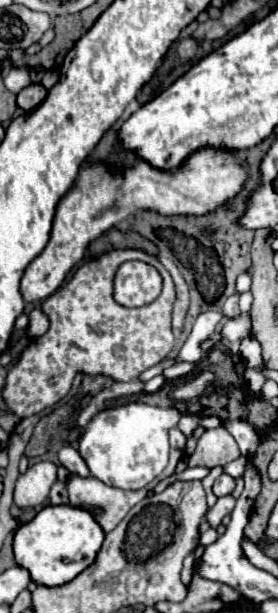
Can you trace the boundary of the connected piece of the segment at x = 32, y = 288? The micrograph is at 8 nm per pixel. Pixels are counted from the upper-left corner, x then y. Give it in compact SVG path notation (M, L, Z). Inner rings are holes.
M200 149L176 173L166 173L138 161L134 169L124 173L108 173L106 167L88 163L76 185L60 199L54 215L52 235L44 251L26 267L22 275L22 297L26 303L38 303L50 297L66 279L70 269L84 257L88 243L112 229L138 209L154 209L162 215L204 215L214 211L226 199L234 197L246 179L242 163L234 161L234 153Z

